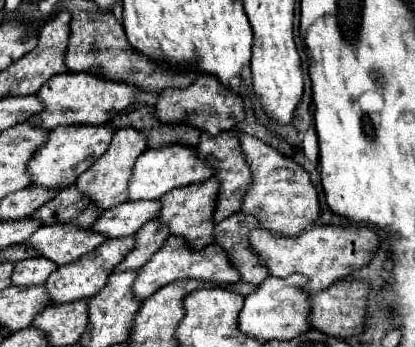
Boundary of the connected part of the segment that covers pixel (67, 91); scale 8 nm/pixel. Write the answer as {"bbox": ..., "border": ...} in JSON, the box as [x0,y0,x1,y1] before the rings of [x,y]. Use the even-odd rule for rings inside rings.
{"bbox":[27,73,157,131],"border":[[[61,73],[61,75],[55,75],[51,77],[37,93],[39,101],[43,103],[43,111],[29,117],[27,121],[31,119],[37,119],[39,125],[47,131],[53,131],[55,127],[59,125],[105,125],[109,119],[113,119],[119,111],[123,111],[125,107],[133,105],[133,103],[139,103],[139,105],[155,105],[157,101],[157,93],[147,93],[147,91],[139,91],[131,85],[121,85],[121,83],[111,83],[111,81],[105,81],[105,79],[99,79],[99,77],[93,77],[91,73]]]}

